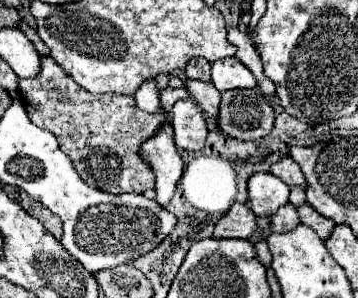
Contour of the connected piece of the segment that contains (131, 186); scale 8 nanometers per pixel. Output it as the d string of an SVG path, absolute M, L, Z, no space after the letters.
M41 55L39 75L19 79L19 93L29 119L57 137L61 151L71 159L75 171L89 187L115 195L153 189L153 173L139 157L139 145L161 125L161 117L141 111L133 95L93 95L77 87L49 55Z

